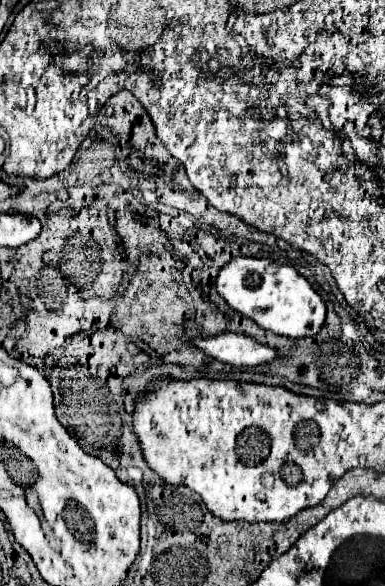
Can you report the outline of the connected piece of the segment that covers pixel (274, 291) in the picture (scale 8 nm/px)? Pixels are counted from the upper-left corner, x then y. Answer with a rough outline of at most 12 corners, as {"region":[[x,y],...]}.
{"region":[[238,256],[218,274],[232,310],[288,338],[320,332],[326,304],[292,266]]}

